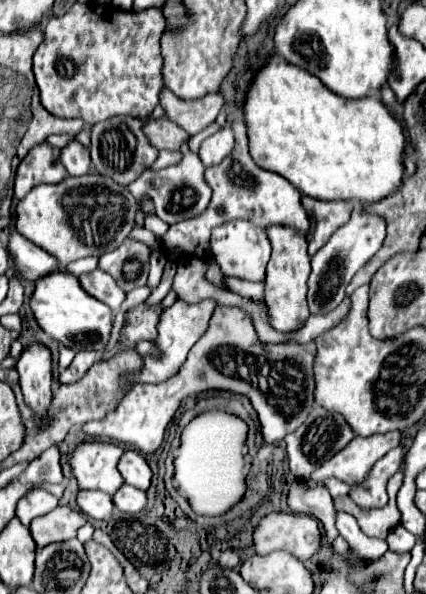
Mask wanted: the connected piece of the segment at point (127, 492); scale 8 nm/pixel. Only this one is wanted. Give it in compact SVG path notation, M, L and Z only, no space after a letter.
M125 484L121 486L121 492L113 496L113 502L121 512L141 512L147 506L147 494L137 490L135 486Z

